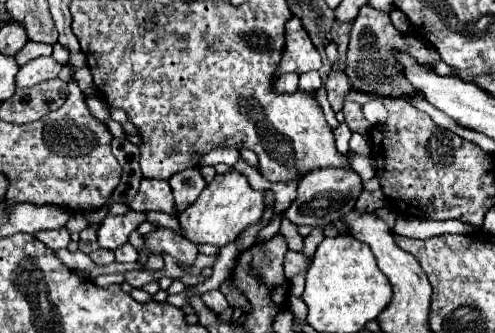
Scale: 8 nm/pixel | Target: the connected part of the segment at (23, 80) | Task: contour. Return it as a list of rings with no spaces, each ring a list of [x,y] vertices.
[[[46,56],[46,58],[36,58],[28,64],[24,64],[18,74],[16,74],[16,86],[18,88],[30,88],[30,86],[36,86],[44,80],[50,80],[50,78],[56,78],[58,72],[62,70],[62,66],[52,58],[52,56]]]

